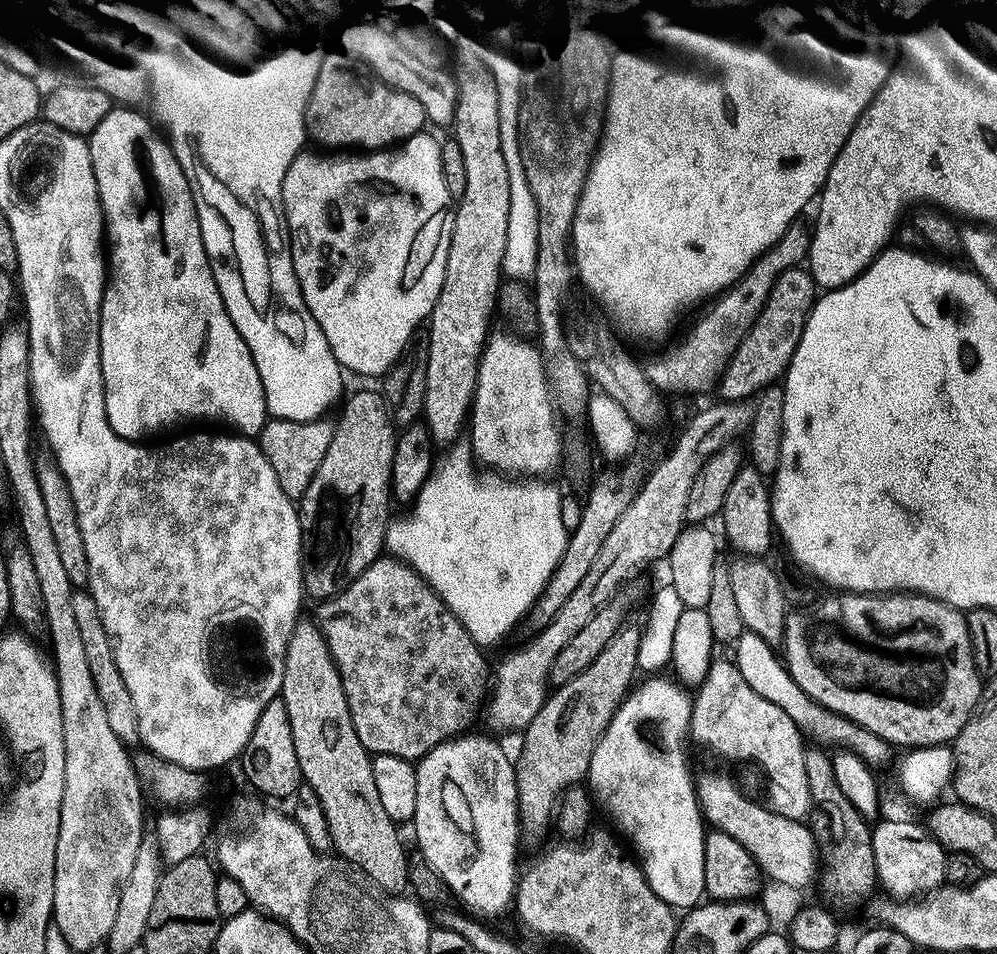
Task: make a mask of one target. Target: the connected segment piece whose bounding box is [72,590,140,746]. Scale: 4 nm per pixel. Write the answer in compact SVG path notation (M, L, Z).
M87 590L73 591L75 621L78 622L79 633L82 634L83 645L86 646L86 657L93 674L94 685L102 698L103 709L106 710L107 721L111 730L127 746L140 744L138 734L138 714L134 711L134 701L130 699L130 690L126 690L126 682L122 682L122 673L118 671L118 662L114 662L112 639L102 622L102 614L98 610L98 602L94 602L91 592Z

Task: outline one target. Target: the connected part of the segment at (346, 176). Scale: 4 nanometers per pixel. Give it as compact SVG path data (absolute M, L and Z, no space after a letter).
M422 130L417 136L412 136L399 146L387 150L368 150L363 154L328 154L319 156L316 152L301 151L300 155L290 162L286 170L286 178L282 182L282 202L284 203L284 221L288 223L288 238L292 242L292 261L294 274L300 283L302 298L308 307L308 313L318 322L322 334L326 334L326 342L330 342L330 350L340 363L341 369L357 372L360 376L383 377L384 373L405 355L404 347L411 336L416 336L418 329L412 320L423 325L425 321L420 312L431 316L432 308L428 305L428 296L438 298L436 280L428 278L428 240L436 240L436 224L444 224L444 192L446 182L440 179L442 174L442 158L440 157L439 139L427 136Z

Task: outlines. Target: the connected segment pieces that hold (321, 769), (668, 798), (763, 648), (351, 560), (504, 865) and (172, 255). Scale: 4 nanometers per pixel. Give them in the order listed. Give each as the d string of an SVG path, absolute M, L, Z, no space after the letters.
M305 618L297 619L290 642L286 646L284 677L280 687L279 699L286 702L286 714L290 714L290 730L294 734L294 754L298 754L298 766L303 783L314 790L321 802L322 812L329 827L331 847L345 860L364 871L379 888L393 894L400 894L409 887L407 878L408 852L400 841L401 830L393 821L378 796L373 757L358 742L358 730L350 718L350 706L346 702L346 692L342 690L342 678L336 669L334 658L324 640L319 623L312 624Z
M656 674L647 677L640 686L635 685L624 697L614 718L603 732L598 745L594 748L593 757L590 760L590 770L586 777L587 785L595 798L595 801L610 814L621 832L632 842L631 847L637 856L638 862L647 878L647 884L662 902L666 902L673 910L689 910L696 907L705 899L704 890L704 838L706 835L706 821L700 811L700 801L696 799L696 786L694 783L694 772L688 769L688 744L690 745L690 729L692 726L692 701L689 689L683 684L670 678L667 680L664 674Z
M745 630L740 635L735 645L734 663L742 678L749 683L750 688L756 694L761 694L768 702L773 702L784 714L790 715L801 733L817 738L819 745L834 746L833 748L845 748L858 754L870 766L877 766L882 763L892 752L891 747L884 740L878 738L876 734L871 734L864 727L850 722L845 716L838 715L820 703L814 702L796 682L788 672L787 667L776 653L773 645L765 642L758 634Z
M356 392L343 401L340 421L335 421L330 450L322 458L322 466L310 478L306 494L298 501L300 513L300 565L304 568L304 591L316 602L339 596L353 580L379 559L386 548L388 538L388 504L392 494L392 463L396 453L397 425L381 393Z
M460 734L451 740L445 740L444 743L434 746L434 750L430 750L415 765L417 776L417 808L414 817L414 825L416 824L416 840L418 849L425 856L426 862L437 871L442 882L446 884L452 891L453 897L457 901L461 900L463 907L469 913L475 914L480 918L488 918L484 916L500 916L504 911L509 911L510 905L513 903L516 894L516 885L518 883L518 868L516 872L516 847L520 844L522 833L520 831L520 808L516 804L516 770L513 761L508 761L506 753L500 749L499 739L493 738L491 735L484 736L468 736L470 734Z
M116 106L111 112L98 122L98 126L87 137L90 150L90 162L94 166L94 182L98 182L98 198L104 211L104 227L106 240L110 245L110 251L106 256L107 280L104 290L104 301L100 304L100 369L102 370L102 382L104 383L104 405L106 406L106 418L113 430L124 440L133 442L147 441L147 436L160 432L163 428L172 428L183 420L213 420L213 425L223 426L233 433L249 438L259 437L265 420L270 413L266 406L266 394L262 386L262 378L258 378L258 366L254 366L254 358L226 306L222 302L222 294L214 282L212 263L208 260L206 246L202 242L202 230L200 219L196 213L196 203L192 197L192 191L188 185L186 174L174 158L172 148L167 139L158 131L157 125L151 119L140 120L139 111L131 107Z

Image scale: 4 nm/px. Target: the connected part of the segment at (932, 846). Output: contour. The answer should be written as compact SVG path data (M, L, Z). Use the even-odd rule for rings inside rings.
M884 820L872 828L872 845L876 863L876 879L881 889L885 888L889 897L897 900L910 900L923 897L945 883L944 871L948 857L940 843L932 837L923 823L915 824L912 820Z

